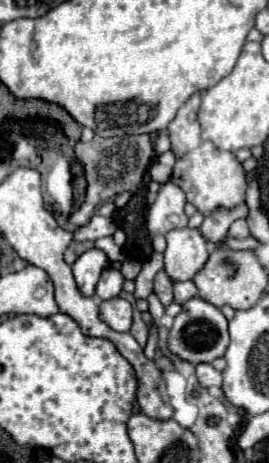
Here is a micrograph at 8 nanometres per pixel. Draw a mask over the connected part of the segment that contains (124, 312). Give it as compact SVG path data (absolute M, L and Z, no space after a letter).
M124 298L100 302L100 316L116 332L128 332L132 326L132 306Z

